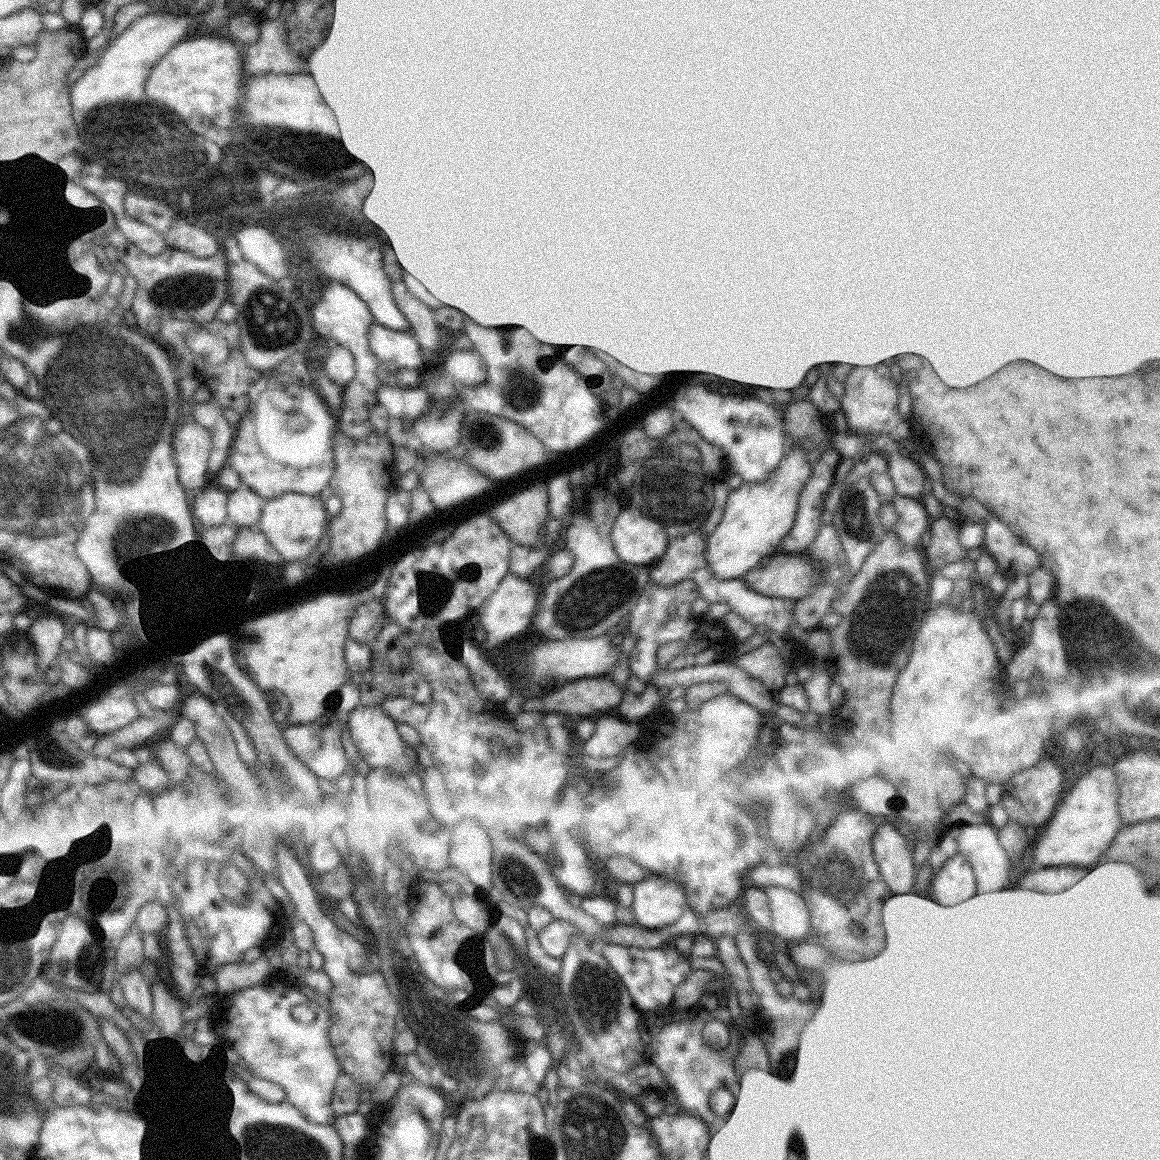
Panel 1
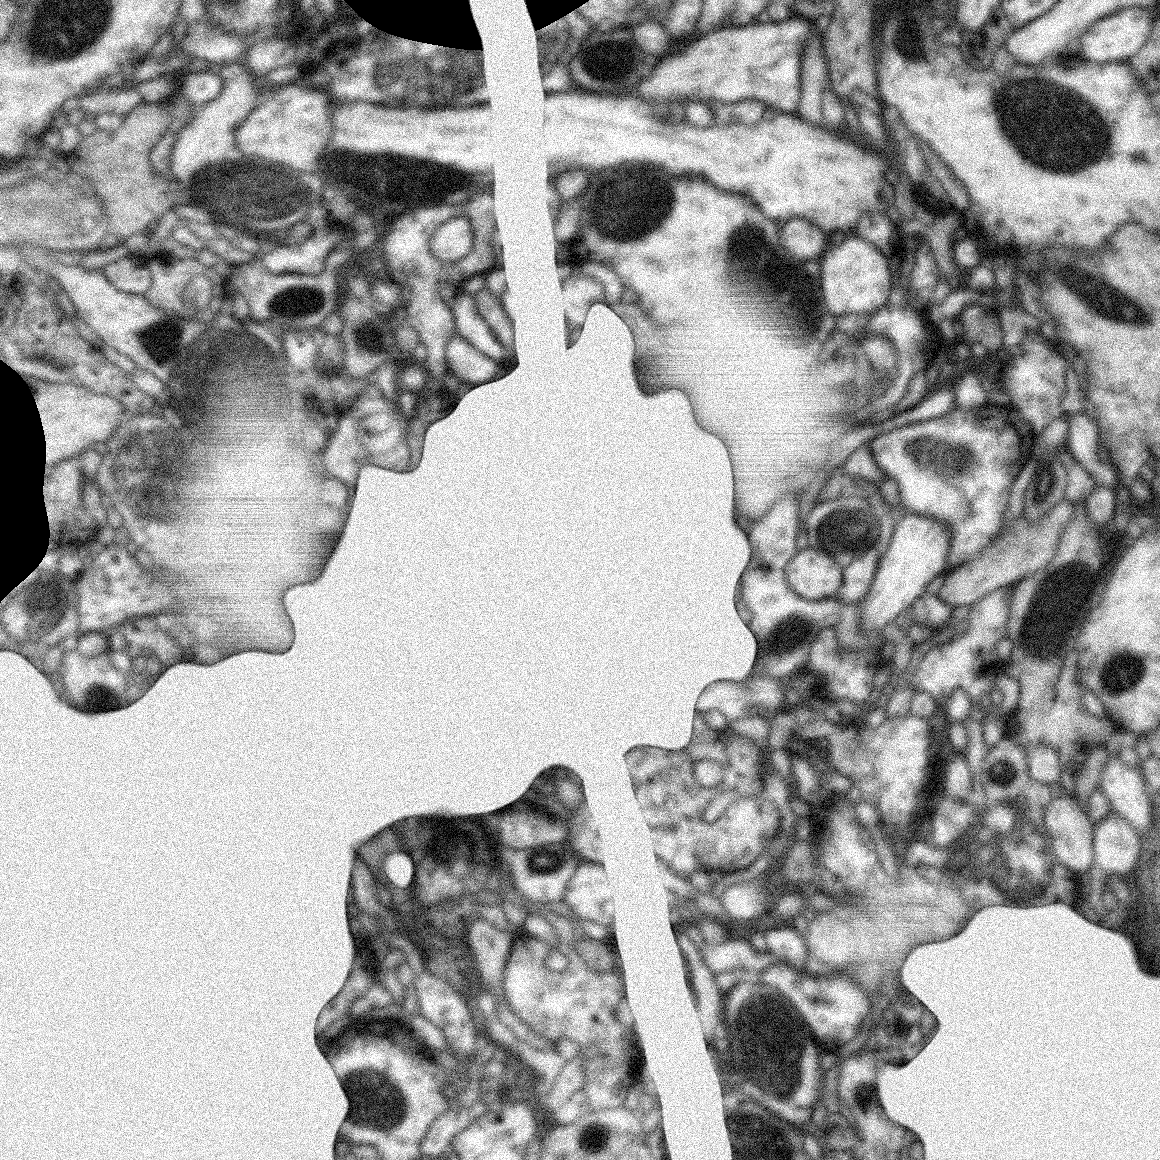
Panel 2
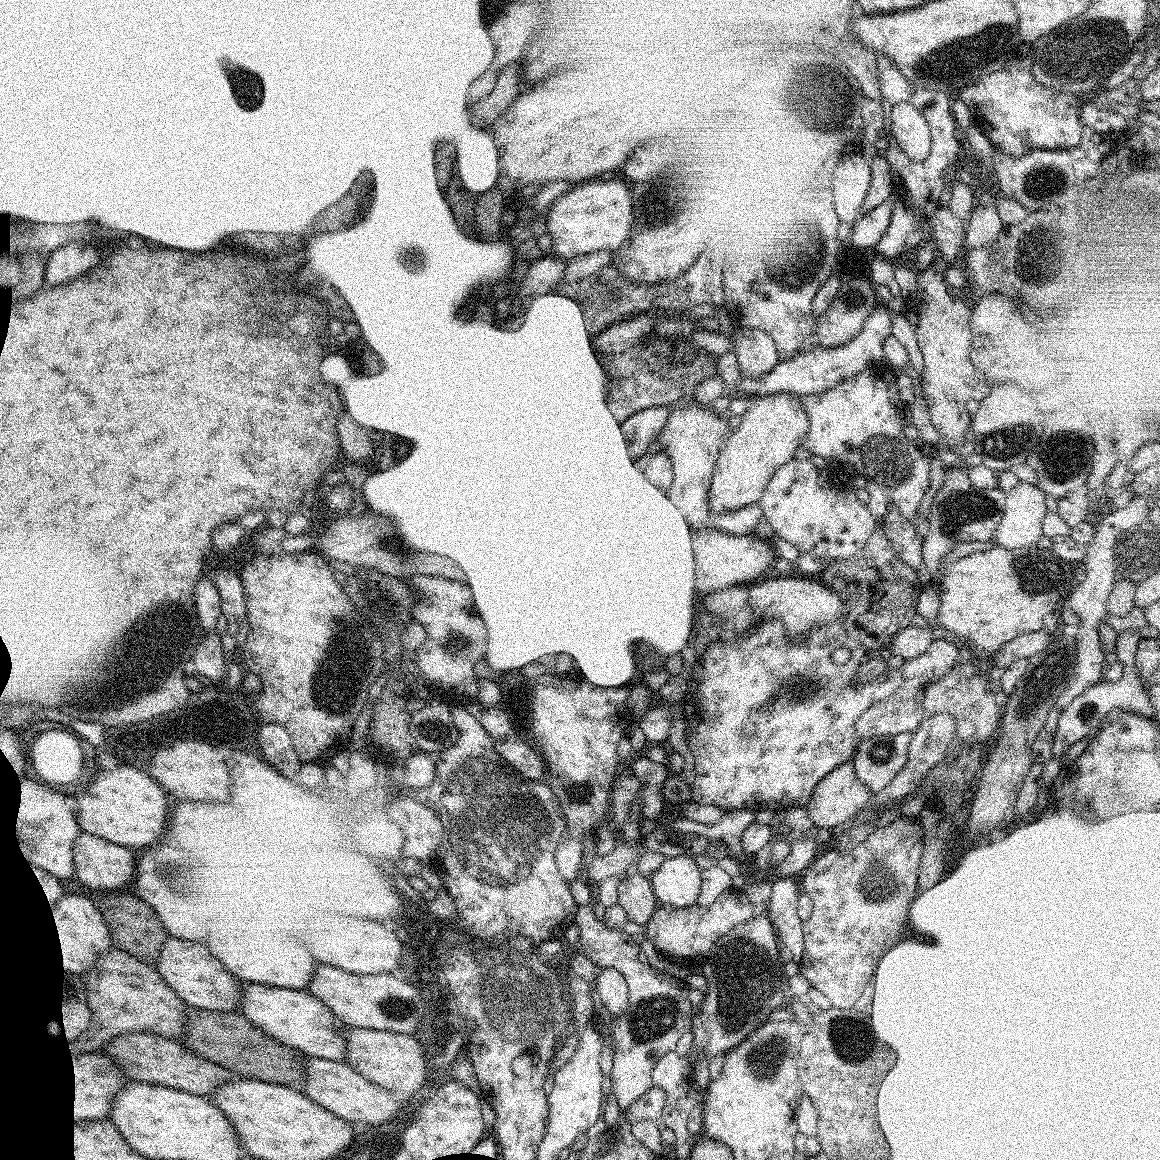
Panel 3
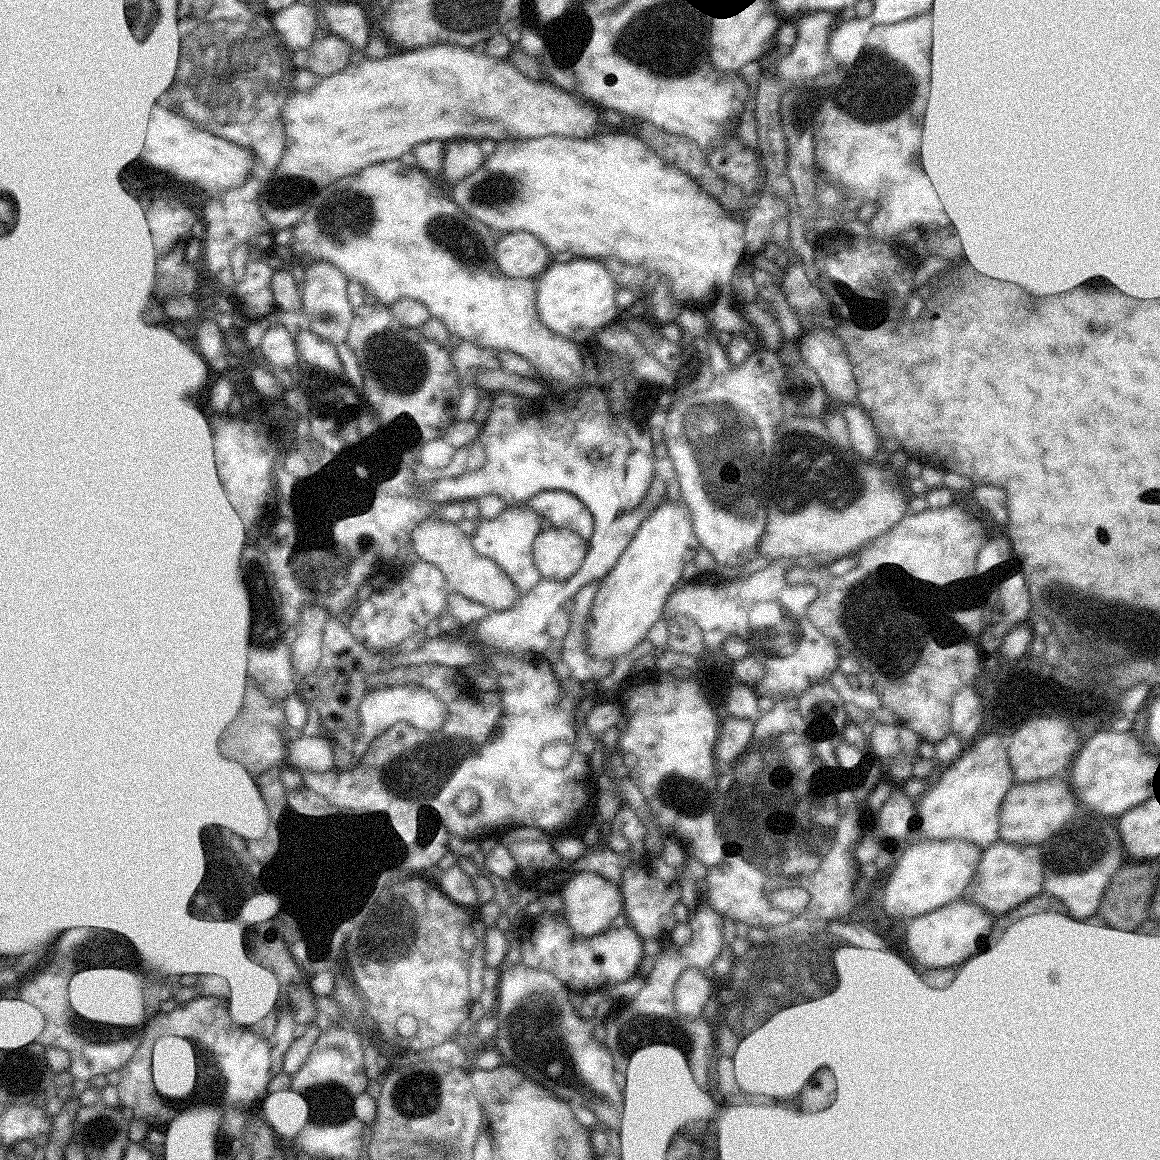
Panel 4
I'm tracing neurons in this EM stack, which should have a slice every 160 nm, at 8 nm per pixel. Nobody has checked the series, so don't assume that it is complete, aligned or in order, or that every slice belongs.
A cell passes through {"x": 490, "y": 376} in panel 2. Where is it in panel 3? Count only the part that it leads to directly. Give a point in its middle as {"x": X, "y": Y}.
{"x": 903, "y": 221}

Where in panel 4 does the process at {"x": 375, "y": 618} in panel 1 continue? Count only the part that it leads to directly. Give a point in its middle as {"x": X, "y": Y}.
{"x": 307, "y": 648}

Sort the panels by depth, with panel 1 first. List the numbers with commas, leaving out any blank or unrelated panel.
1, 2, 3, 4

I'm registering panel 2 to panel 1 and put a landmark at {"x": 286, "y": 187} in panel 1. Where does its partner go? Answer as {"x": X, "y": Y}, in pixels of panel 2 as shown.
{"x": 391, "y": 214}

